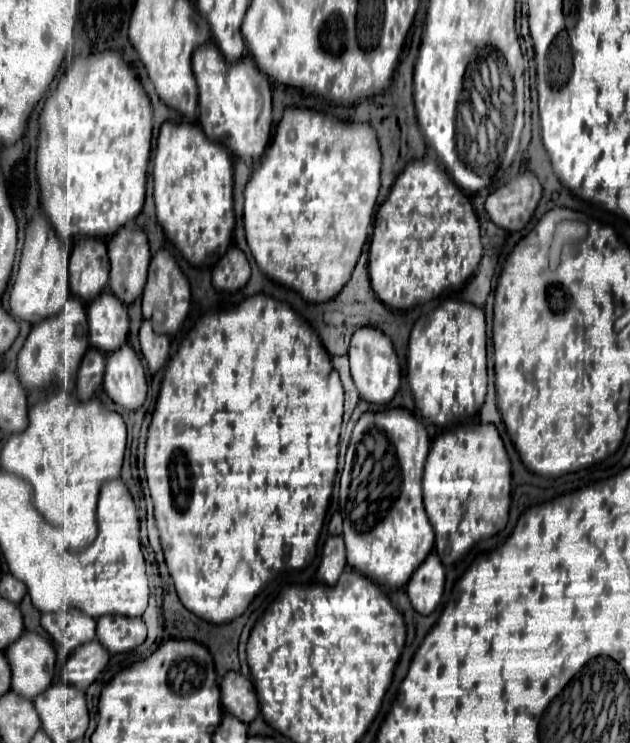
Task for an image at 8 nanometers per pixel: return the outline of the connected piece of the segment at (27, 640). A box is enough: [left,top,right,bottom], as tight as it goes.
[4,632,56,700]

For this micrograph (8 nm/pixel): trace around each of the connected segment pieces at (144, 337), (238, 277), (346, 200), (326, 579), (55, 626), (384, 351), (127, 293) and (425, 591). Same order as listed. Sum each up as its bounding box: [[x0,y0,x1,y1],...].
[[140,322,170,374],[212,246,250,292],[244,108,380,302],[316,536,346,586],[42,610,96,652],[350,328,400,404],[108,228,150,304],[406,552,444,616]]

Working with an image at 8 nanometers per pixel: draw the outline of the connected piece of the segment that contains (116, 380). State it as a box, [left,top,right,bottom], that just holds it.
[104,344,148,410]

